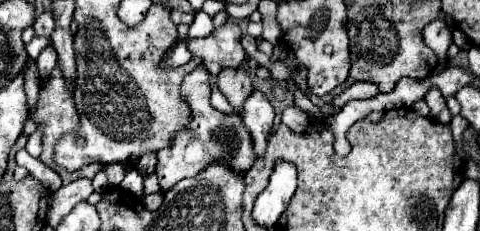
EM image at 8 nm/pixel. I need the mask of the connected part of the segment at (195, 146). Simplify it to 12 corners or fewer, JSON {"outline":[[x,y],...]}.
{"outline":[[196,66],[182,82],[192,122],[158,152],[164,192],[218,158],[254,164],[238,114],[210,104],[212,76]]}

